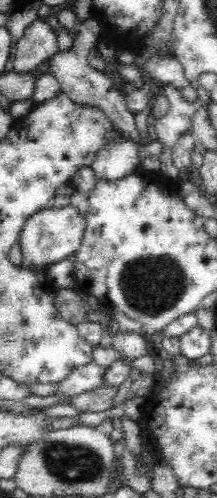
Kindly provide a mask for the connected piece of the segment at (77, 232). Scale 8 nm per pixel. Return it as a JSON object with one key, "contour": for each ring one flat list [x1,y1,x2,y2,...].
{"contour":[[51,205,47,209,31,214,21,226,21,232,17,238,22,254,21,266,45,269,48,265,74,254,81,244,85,222,86,219,71,205,63,208,55,208]]}

